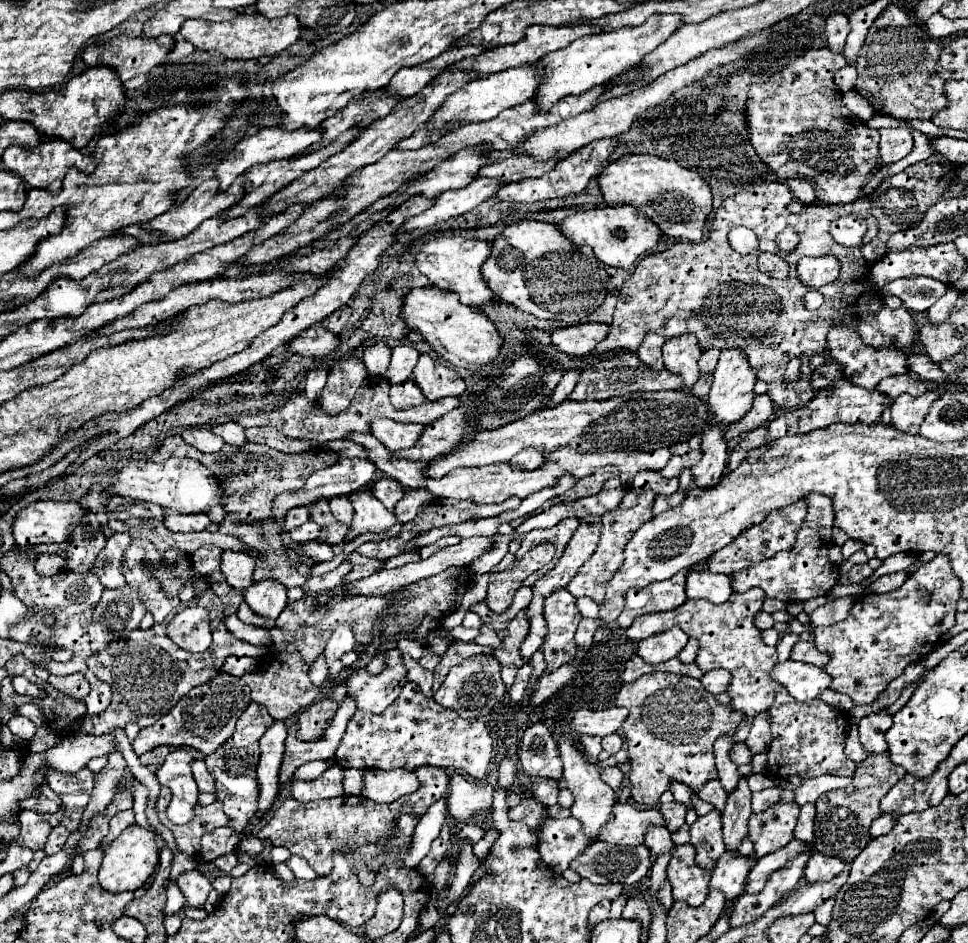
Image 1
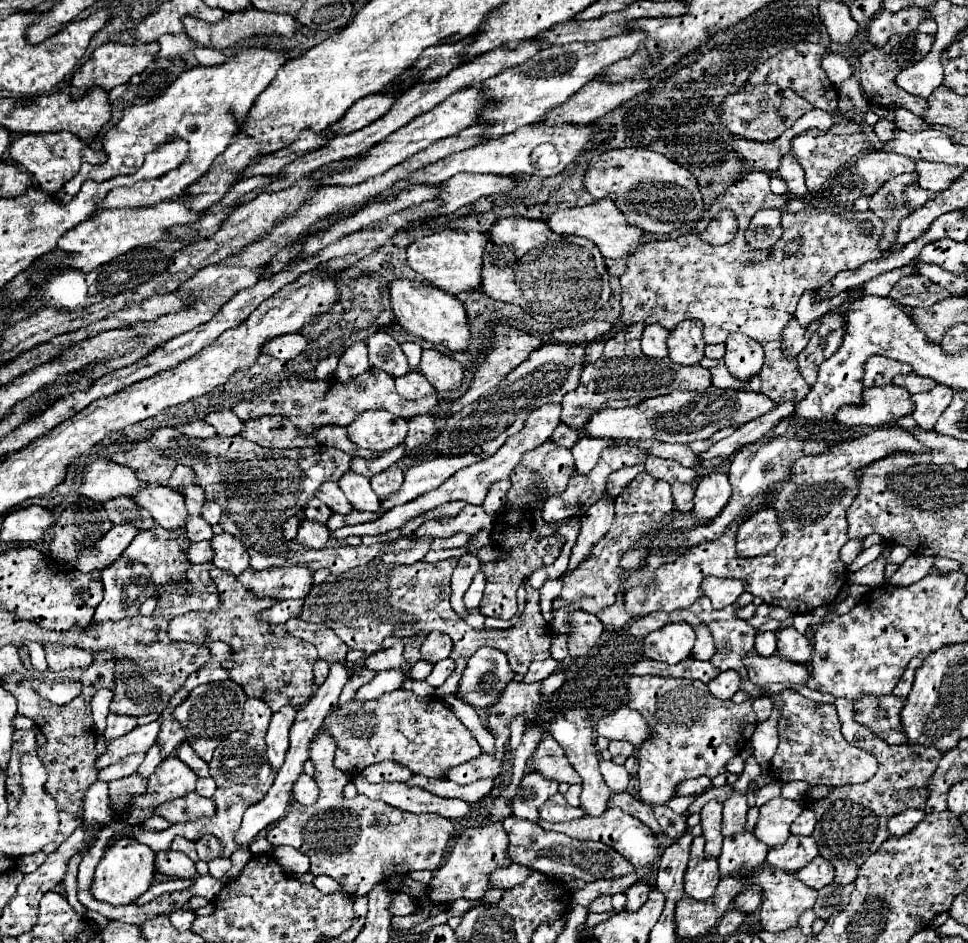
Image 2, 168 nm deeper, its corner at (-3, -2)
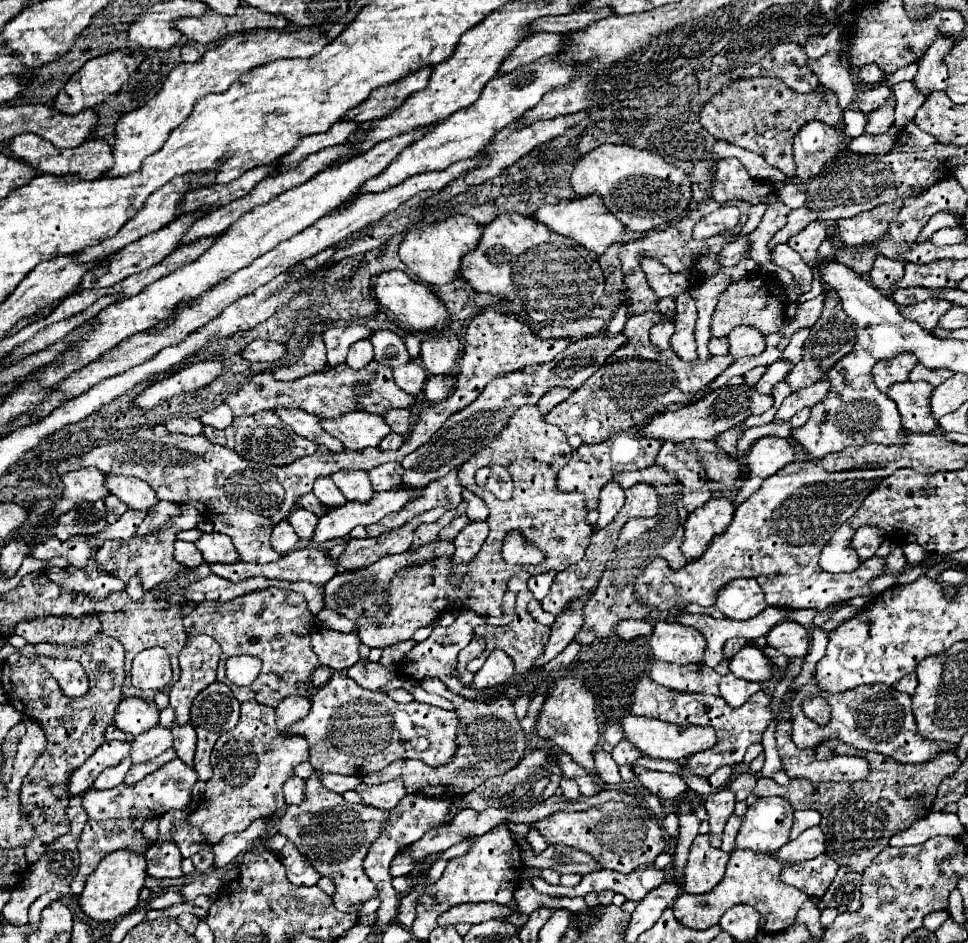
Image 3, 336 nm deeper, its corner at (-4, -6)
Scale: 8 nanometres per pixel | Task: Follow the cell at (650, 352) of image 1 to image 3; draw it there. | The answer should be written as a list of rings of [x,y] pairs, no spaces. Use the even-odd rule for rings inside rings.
[[[658,322],[650,328],[650,342],[658,350],[668,350],[670,348],[670,336],[674,334],[674,324],[672,322]]]

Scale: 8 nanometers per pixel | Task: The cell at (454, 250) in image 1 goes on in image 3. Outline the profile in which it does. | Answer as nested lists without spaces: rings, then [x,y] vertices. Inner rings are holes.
[[[452,216],[446,222],[430,224],[424,228],[410,228],[404,242],[398,248],[400,260],[412,270],[412,274],[428,286],[444,286],[460,276],[462,256],[472,252],[482,238],[482,226],[468,216]]]

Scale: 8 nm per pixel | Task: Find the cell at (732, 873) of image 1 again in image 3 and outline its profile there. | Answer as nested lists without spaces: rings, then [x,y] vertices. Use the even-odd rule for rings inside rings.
[[[758,798],[742,818],[734,850],[778,852],[788,842],[792,814],[794,810],[786,798]]]

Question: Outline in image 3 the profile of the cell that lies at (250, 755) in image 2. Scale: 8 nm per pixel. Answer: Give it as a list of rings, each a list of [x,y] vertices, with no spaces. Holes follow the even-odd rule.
[[[248,700],[240,708],[240,720],[232,732],[218,738],[212,750],[214,774],[206,782],[202,804],[188,814],[188,824],[198,828],[206,842],[218,844],[226,834],[242,832],[250,820],[274,814],[284,802],[282,786],[294,776],[294,768],[308,760],[308,743],[302,736],[282,738],[276,732],[274,708]]]

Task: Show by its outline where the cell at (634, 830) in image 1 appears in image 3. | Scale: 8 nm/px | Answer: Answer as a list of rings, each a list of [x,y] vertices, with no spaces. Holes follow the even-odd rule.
[[[608,802],[586,812],[556,812],[534,826],[542,832],[548,844],[566,844],[590,852],[604,868],[622,874],[630,874],[636,868],[654,862],[654,858],[666,848],[662,826],[648,814],[648,810],[624,802]]]

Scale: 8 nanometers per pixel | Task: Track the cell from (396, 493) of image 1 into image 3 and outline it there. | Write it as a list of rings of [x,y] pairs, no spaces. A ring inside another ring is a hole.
[[[388,462],[388,464],[382,464],[382,466],[372,468],[368,472],[368,476],[372,480],[374,492],[398,488],[402,484],[402,474],[398,470],[402,470],[402,466],[398,462]]]

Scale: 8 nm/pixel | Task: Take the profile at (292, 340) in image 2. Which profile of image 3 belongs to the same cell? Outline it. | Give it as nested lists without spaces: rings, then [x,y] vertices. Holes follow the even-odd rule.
[[[252,340],[246,344],[246,348],[240,352],[242,358],[250,362],[276,362],[286,354],[286,344],[272,342],[272,340]]]

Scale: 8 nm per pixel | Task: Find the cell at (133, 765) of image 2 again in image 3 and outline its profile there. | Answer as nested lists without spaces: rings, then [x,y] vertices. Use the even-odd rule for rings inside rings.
[[[160,724],[148,732],[144,732],[142,736],[136,736],[132,742],[132,764],[140,764],[144,760],[152,760],[158,754],[166,752],[168,748],[172,748],[172,734],[170,730],[162,728]]]

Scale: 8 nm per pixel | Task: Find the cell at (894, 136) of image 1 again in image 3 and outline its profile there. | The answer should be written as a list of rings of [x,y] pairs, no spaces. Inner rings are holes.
[[[894,96],[890,98],[890,102],[878,110],[874,110],[870,114],[868,126],[866,126],[866,134],[882,134],[886,132],[892,124],[894,124]]]

